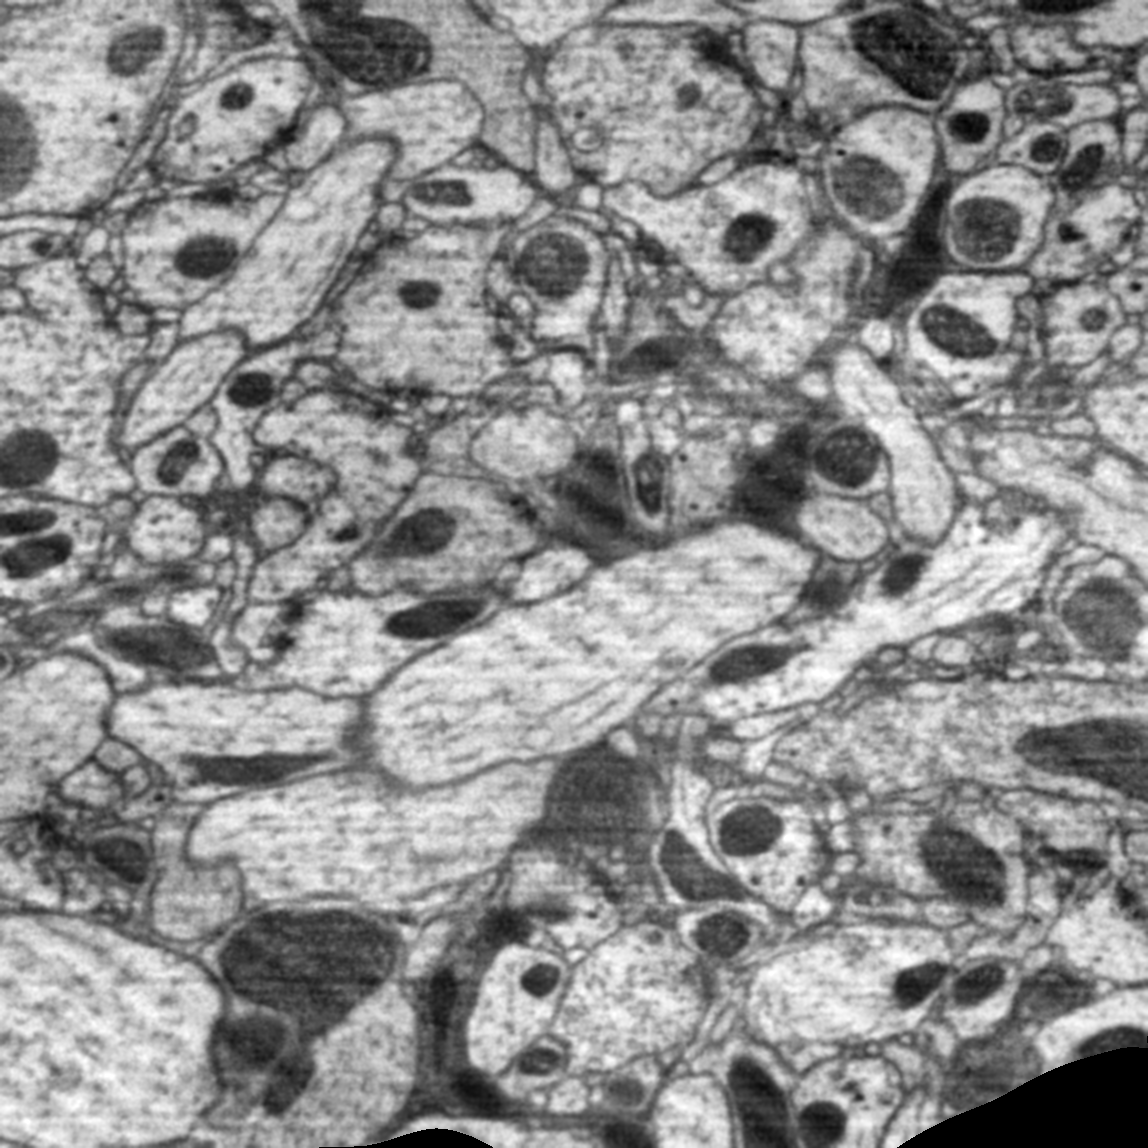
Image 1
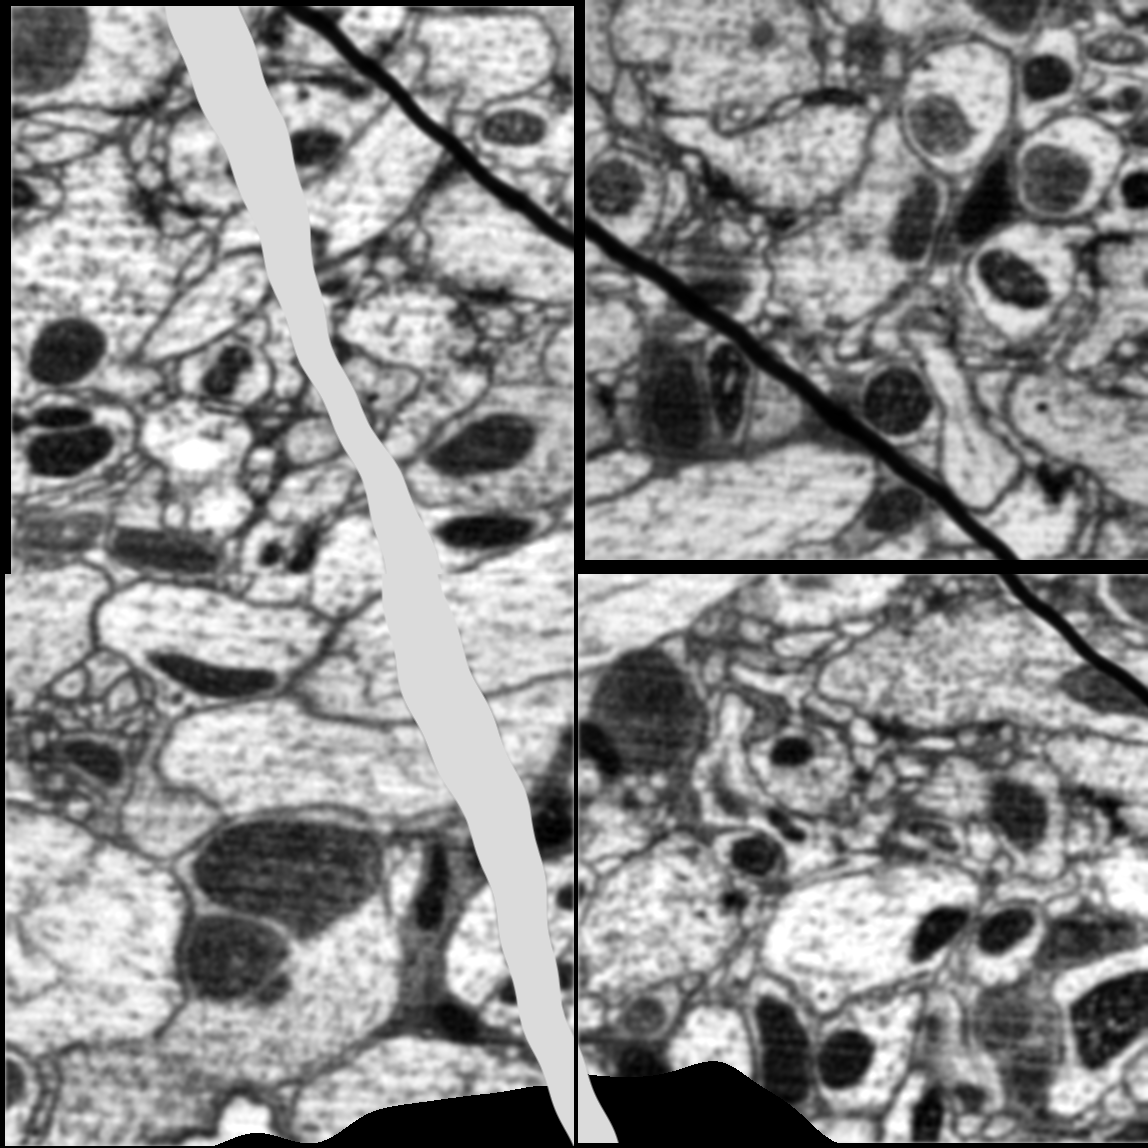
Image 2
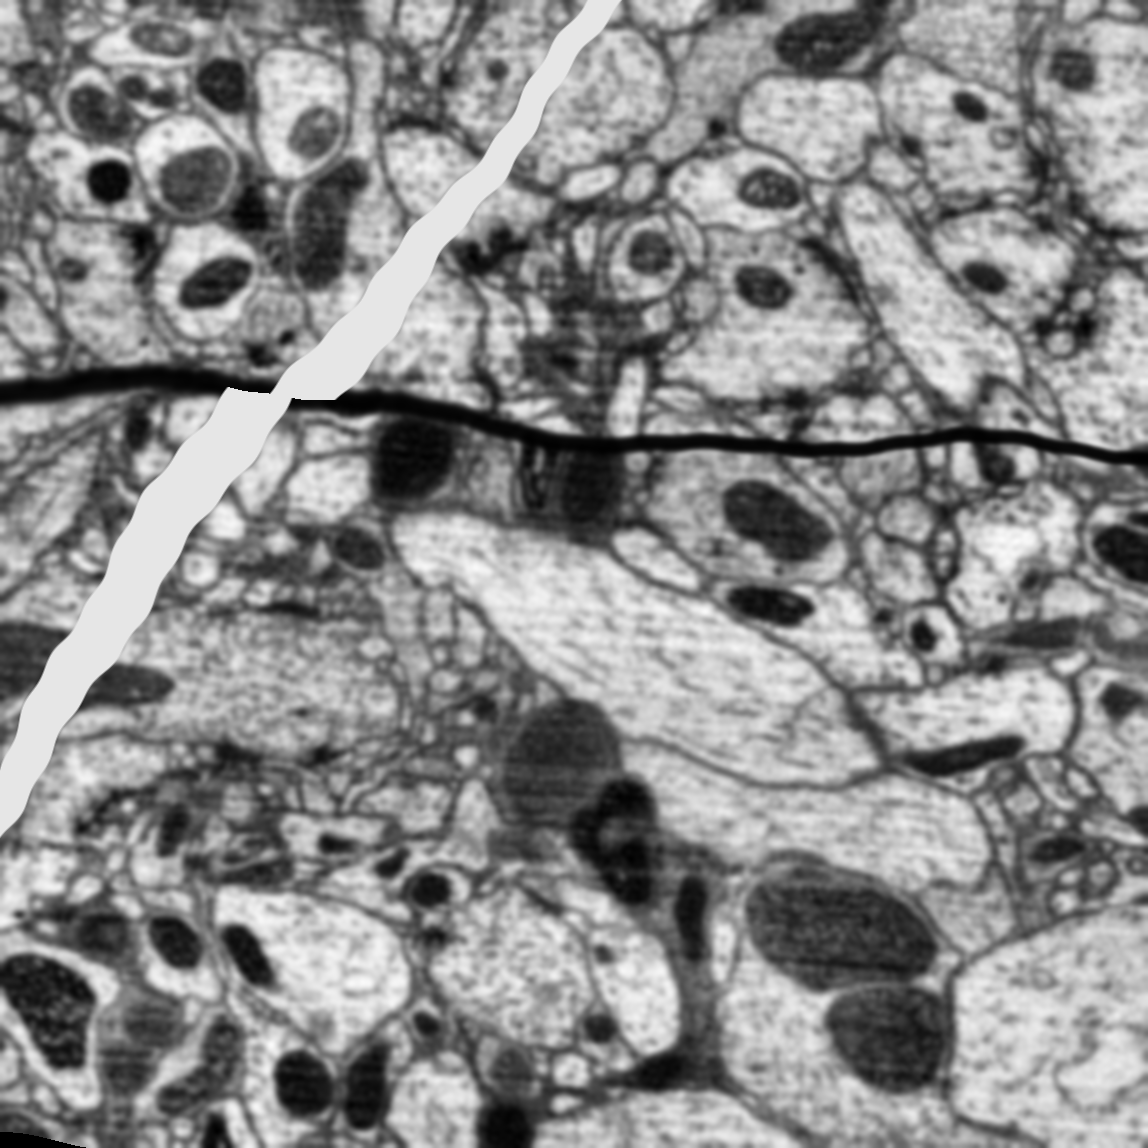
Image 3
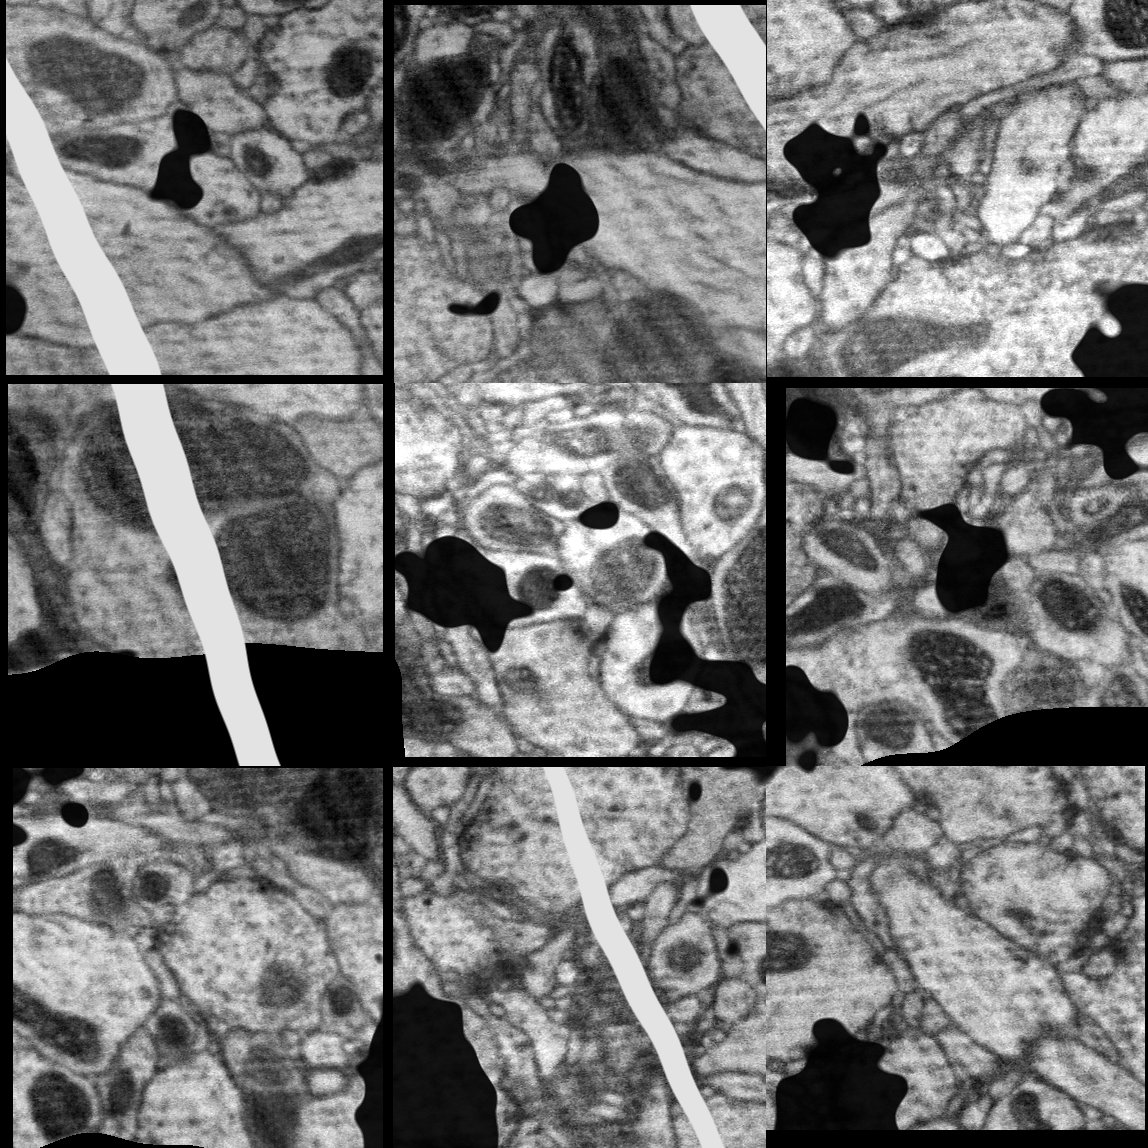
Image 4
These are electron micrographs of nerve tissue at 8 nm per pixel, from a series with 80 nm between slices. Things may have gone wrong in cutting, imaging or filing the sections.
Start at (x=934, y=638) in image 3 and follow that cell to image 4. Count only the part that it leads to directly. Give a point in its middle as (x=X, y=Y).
(x=265, y=156)

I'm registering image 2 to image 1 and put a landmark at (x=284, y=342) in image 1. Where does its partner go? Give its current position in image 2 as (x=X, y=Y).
(x=378, y=236)

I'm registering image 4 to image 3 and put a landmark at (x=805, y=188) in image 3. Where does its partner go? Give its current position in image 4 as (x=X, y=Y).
(x=818, y=853)

